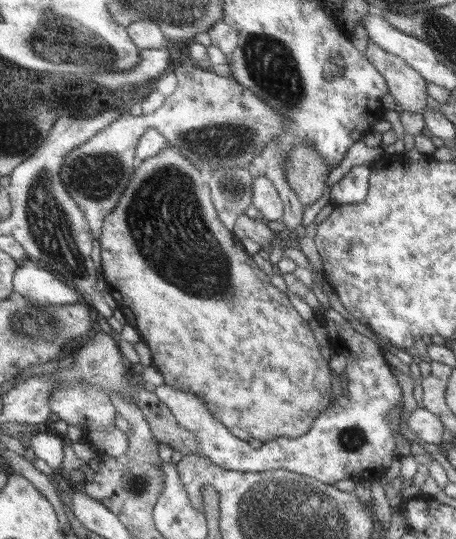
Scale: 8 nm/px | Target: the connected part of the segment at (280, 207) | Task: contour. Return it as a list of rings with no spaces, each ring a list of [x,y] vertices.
[[[266,176],[253,178],[252,204],[268,221],[280,221],[284,217],[285,206],[274,183]]]

